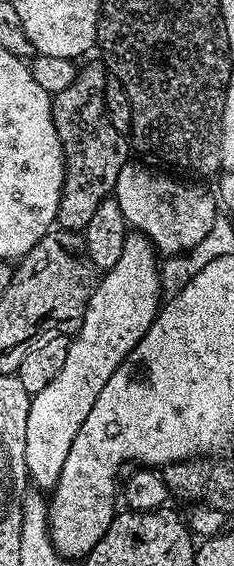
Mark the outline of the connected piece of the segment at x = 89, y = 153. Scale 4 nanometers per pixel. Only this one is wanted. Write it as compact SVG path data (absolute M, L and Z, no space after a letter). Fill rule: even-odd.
M103 62L88 63L77 70L71 85L52 96L54 129L58 129L66 156L64 196L60 199L56 218L59 226L66 231L80 233L86 225L90 225L94 209L98 209L98 205L113 194L118 175L130 159L129 140L114 129L104 108L104 86L108 78L110 75Z

